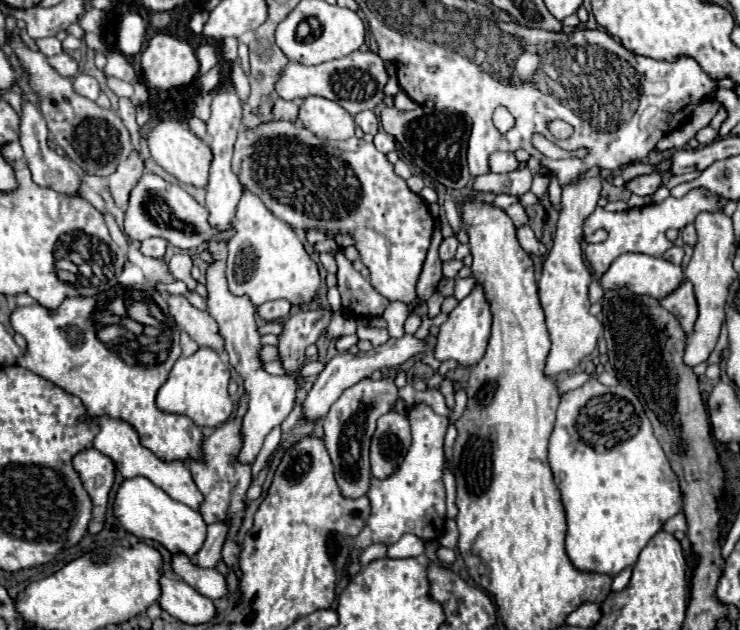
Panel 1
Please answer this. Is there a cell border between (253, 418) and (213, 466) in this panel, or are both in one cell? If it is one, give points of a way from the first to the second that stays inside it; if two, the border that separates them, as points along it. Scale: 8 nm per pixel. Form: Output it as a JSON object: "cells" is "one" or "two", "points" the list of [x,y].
{"cells":"two","points":[[243,394],[247,396],[247,411],[241,420],[240,437],[242,438],[242,446],[236,459],[244,465],[251,466]]}

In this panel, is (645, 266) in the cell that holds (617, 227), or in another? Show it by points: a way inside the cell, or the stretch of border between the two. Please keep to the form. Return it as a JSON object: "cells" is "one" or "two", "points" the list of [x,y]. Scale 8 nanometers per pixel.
{"cells":"two","points":[[596,279],[610,268],[616,257],[624,253],[632,252],[651,255],[652,257],[662,257]]}

